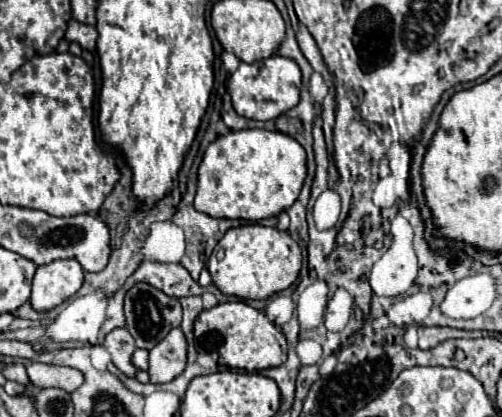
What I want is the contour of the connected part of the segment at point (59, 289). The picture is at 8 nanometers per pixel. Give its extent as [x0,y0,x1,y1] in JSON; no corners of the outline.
[31,259,83,311]

